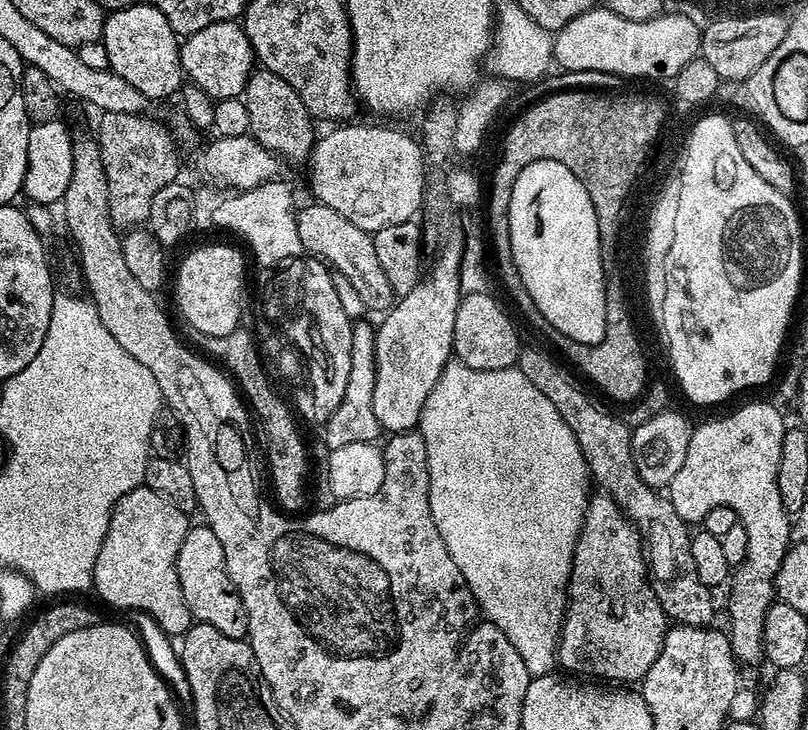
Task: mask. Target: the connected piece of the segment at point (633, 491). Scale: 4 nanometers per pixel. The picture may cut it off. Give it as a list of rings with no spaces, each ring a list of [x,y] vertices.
[[[525,347],[520,353],[518,367],[550,402],[554,402],[554,410],[562,414],[562,422],[570,426],[574,438],[578,438],[578,446],[584,455],[584,461],[588,467],[588,475],[594,481],[603,495],[608,496],[616,503],[625,516],[631,520],[640,535],[640,543],[644,550],[644,558],[648,561],[648,578],[652,582],[652,589],[662,606],[662,610],[667,614],[669,621],[676,624],[685,624],[695,628],[707,628],[713,623],[716,616],[716,604],[712,601],[713,589],[707,588],[698,578],[698,569],[694,566],[694,554],[690,550],[693,533],[690,525],[682,518],[678,518],[678,510],[668,501],[667,495],[663,491],[651,488],[646,482],[642,482],[642,474],[638,474],[638,466],[634,466],[634,454],[632,453],[632,429],[624,423],[619,415],[607,412],[604,408],[599,408],[586,393],[580,389],[580,384],[559,364],[556,360],[551,360],[540,348]]]

